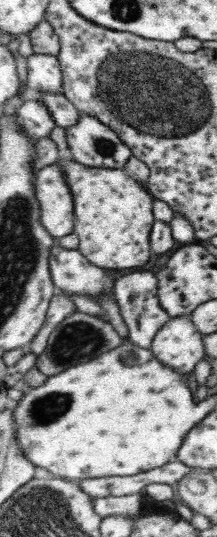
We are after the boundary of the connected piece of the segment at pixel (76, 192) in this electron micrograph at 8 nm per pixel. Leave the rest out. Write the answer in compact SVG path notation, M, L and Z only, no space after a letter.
M62 159L57 162L61 164L63 172L66 173L66 179L69 183L69 188L71 188L71 194L73 194L73 202L75 202L75 225L73 232L77 233L79 237L78 250L93 264L97 267L103 269L115 269L115 271L125 271L125 269L135 269L143 267L151 257L151 242L150 235L151 229L153 229L153 223L155 223L155 218L153 218L153 206L152 202L154 197L148 192L148 189L142 184L137 182L135 179L129 177L128 173L122 168L119 169L99 169L95 167L87 167L86 165L81 165L76 161L67 161L64 163Z

